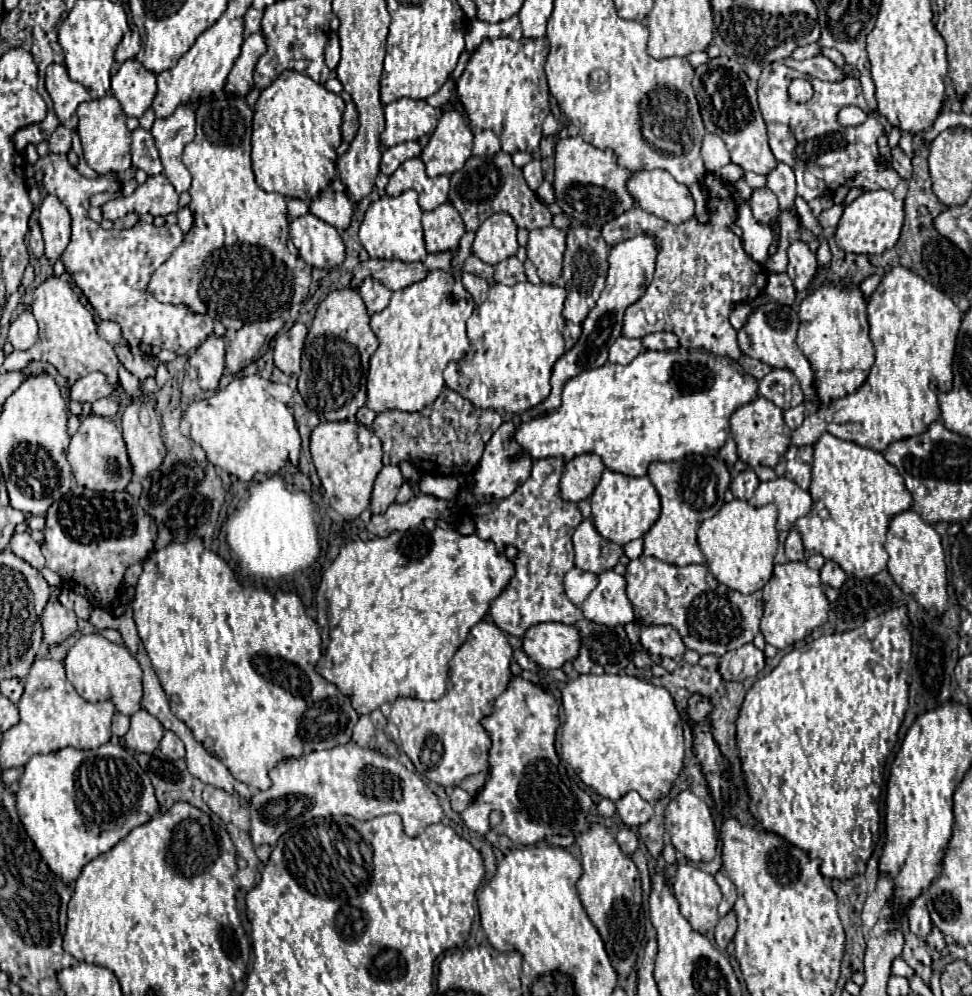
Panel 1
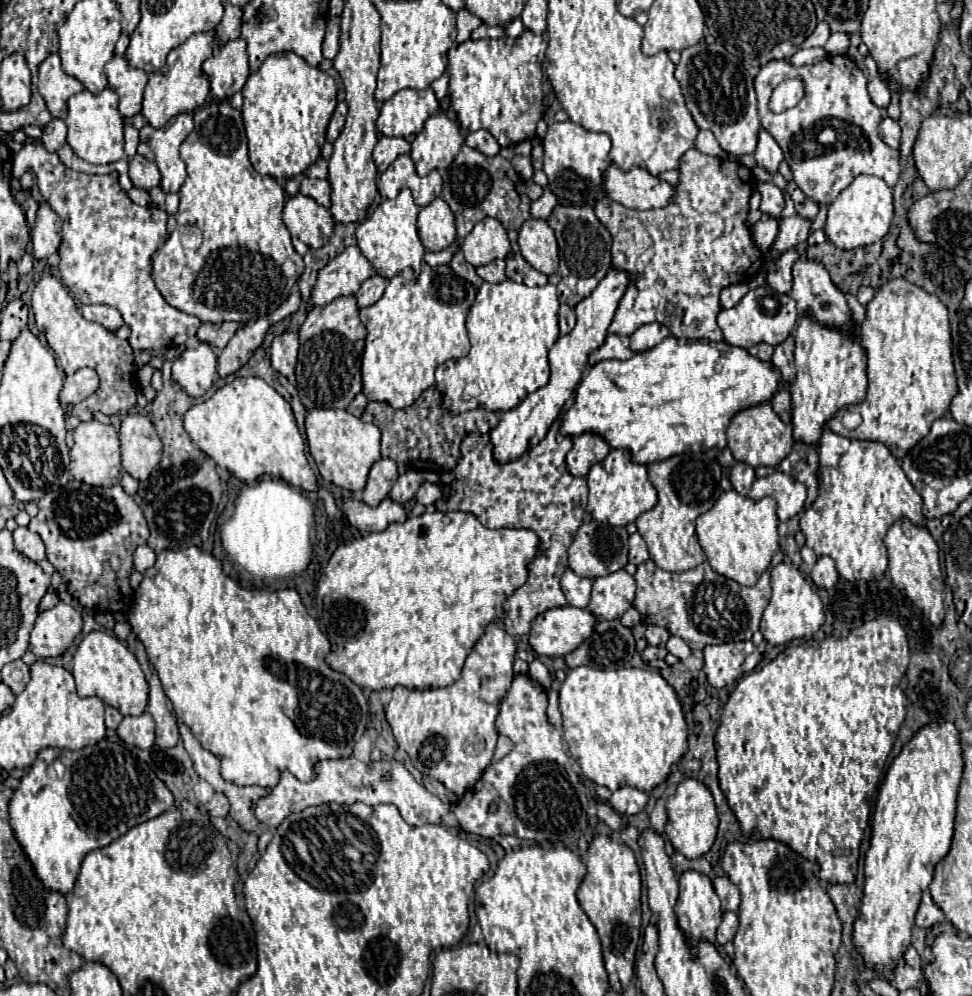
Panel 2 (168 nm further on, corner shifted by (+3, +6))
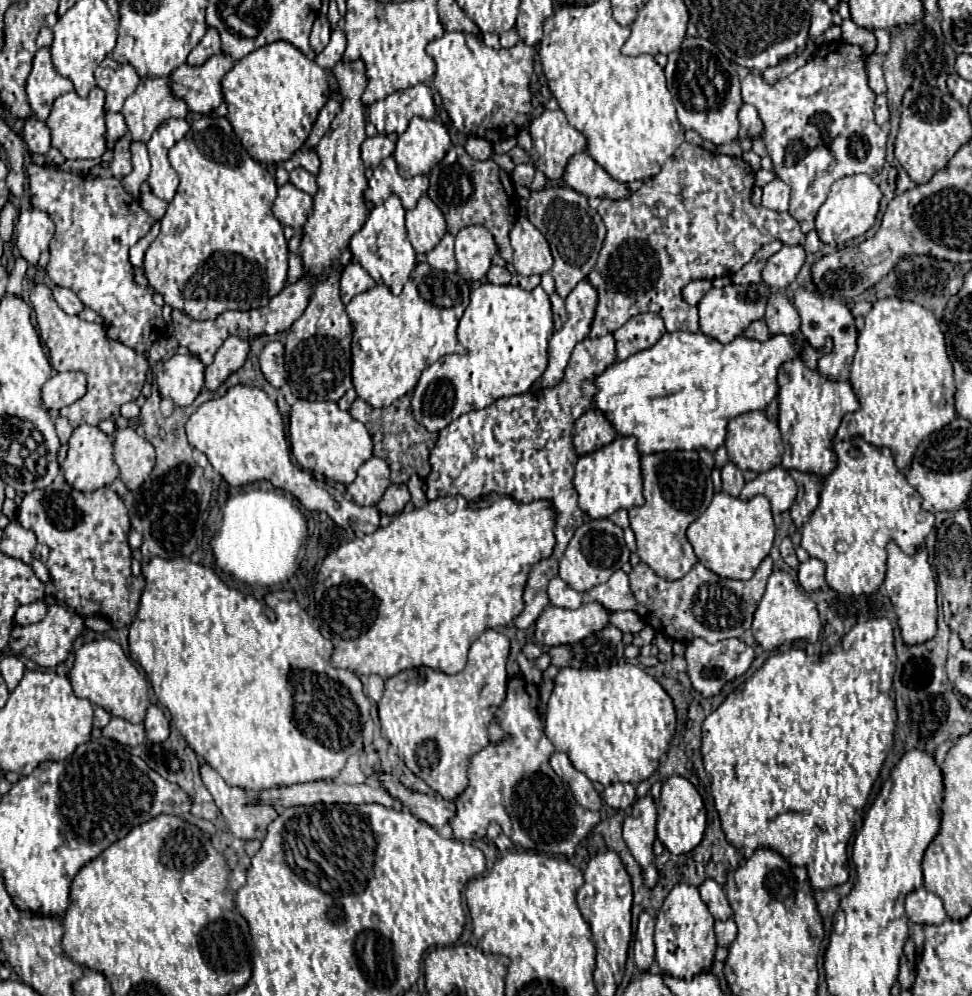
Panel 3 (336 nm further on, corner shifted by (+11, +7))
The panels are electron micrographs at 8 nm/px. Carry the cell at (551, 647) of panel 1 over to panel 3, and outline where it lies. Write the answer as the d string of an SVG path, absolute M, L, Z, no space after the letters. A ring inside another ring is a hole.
M586 600L576 610L548 606L536 620L534 638L538 644L548 648L560 644L574 644L602 630L608 620L610 612L594 600Z

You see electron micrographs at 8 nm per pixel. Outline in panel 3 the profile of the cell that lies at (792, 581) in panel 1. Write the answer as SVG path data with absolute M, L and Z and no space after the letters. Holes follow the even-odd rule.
M774 570L772 576L768 578L766 592L754 612L754 622L752 622L752 634L756 642L764 650L776 650L786 642L796 642L796 640L806 640L806 642L816 642L820 636L822 624L818 618L816 604L810 600L810 596L792 580L792 576L784 570Z

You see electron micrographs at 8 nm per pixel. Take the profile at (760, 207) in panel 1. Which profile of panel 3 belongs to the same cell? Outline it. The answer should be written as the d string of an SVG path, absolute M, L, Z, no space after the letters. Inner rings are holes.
M774 178L770 184L764 186L762 206L784 212L788 210L788 202L790 202L790 186L786 182L782 182L780 178Z

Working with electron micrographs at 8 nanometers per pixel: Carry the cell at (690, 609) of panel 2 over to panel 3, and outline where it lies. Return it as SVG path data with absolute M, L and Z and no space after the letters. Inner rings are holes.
M766 556L762 560L756 574L742 582L742 580L728 580L720 578L710 572L700 562L680 580L668 582L658 578L644 562L634 566L630 574L630 586L636 596L636 612L640 618L652 626L656 632L662 632L678 642L692 642L694 638L704 638L706 642L720 642L726 638L740 638L744 630L750 628L754 610L766 590L768 576L772 574L772 558Z

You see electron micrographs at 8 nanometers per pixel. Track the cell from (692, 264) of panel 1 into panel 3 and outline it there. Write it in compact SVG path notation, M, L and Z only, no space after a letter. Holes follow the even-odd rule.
M682 142L676 152L666 160L662 172L644 180L642 188L636 190L630 198L612 200L612 198L590 198L590 206L598 210L606 224L606 238L600 248L596 266L588 274L588 282L598 292L598 304L594 312L594 320L590 326L590 338L598 338L602 334L610 334L618 330L628 318L640 312L656 312L664 318L666 330L686 330L698 332L698 312L688 306L680 290L698 278L714 280L722 276L732 276L738 272L758 248L768 242L780 240L786 246L802 244L800 224L788 212L774 212L764 206L754 206L752 196L754 172L750 164L742 158L714 154L704 150L702 146L694 146Z

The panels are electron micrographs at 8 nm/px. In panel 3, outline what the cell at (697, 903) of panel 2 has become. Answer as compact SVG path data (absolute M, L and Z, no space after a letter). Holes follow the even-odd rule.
M674 886L674 890L666 896L658 916L656 916L656 962L662 972L672 978L692 980L696 974L708 972L714 962L716 952L716 936L714 936L714 918L706 910L698 888L692 886Z

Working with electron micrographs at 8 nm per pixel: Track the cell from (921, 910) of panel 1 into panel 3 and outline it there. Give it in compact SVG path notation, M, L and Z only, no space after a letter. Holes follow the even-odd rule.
M918 888L906 896L906 916L918 924L942 924L946 910L940 896L926 888Z

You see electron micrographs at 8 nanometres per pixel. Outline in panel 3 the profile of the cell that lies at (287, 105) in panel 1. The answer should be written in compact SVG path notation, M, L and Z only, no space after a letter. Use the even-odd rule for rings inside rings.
M278 40L266 44L242 60L222 78L228 120L248 154L262 164L278 164L288 160L306 142L318 110L330 98L326 72L308 60L290 42Z

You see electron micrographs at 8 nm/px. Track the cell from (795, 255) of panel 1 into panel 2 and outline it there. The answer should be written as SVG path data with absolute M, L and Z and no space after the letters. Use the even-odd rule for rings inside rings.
M800 257L794 263L792 269L792 277L794 277L794 285L792 285L792 297L798 303L798 313L802 315L806 309L810 309L814 313L814 317L830 327L846 327L848 319L850 319L850 309L846 305L844 293L832 283L826 267L822 261L818 259L808 259L808 257Z

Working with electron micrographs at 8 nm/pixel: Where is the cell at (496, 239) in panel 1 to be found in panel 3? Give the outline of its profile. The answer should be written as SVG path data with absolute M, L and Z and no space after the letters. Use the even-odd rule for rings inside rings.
M466 226L456 234L456 264L462 278L470 282L482 280L494 254L494 238L484 226Z

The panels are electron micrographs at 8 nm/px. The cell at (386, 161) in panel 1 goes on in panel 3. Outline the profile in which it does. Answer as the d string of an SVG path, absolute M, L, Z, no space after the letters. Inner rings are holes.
M376 134L372 138L366 138L362 144L362 160L366 168L376 168L384 158L392 156L394 152L394 142L384 136L384 134Z

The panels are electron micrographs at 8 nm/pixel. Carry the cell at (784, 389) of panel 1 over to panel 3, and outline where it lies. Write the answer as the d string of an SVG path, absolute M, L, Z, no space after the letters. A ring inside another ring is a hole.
M772 292L766 304L766 324L770 334L798 334L800 332L800 316L794 308L792 300L788 300L782 292Z

